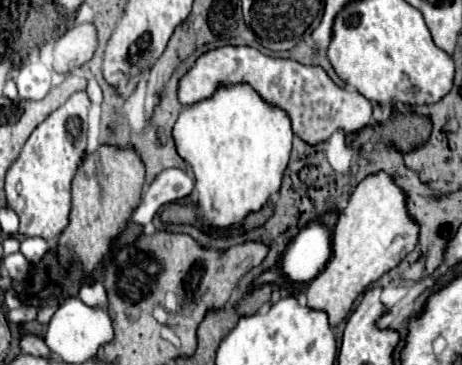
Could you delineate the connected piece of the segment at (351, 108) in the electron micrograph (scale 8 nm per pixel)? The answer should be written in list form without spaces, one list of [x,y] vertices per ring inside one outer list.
[[[221,47],[199,57],[195,67],[179,83],[179,101],[185,107],[199,103],[199,99],[209,99],[219,87],[231,83],[247,83],[263,101],[287,111],[293,135],[301,137],[311,147],[327,141],[339,129],[355,133],[374,122],[372,103],[355,89],[335,85],[321,67],[307,67],[293,59],[267,57],[253,47]]]

